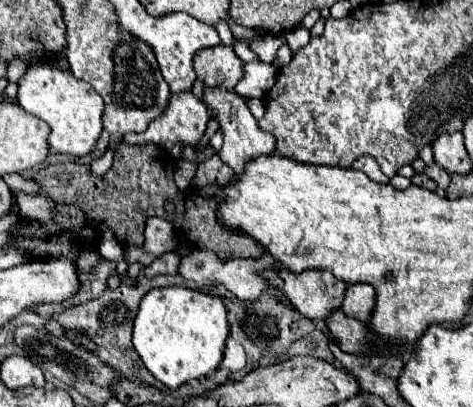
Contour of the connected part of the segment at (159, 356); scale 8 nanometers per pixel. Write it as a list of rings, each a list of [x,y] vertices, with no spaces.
[[[167,286],[147,292],[133,322],[135,350],[139,352],[147,370],[171,390],[193,378],[215,372],[223,360],[227,336],[229,324],[223,300],[215,294],[185,286]]]

